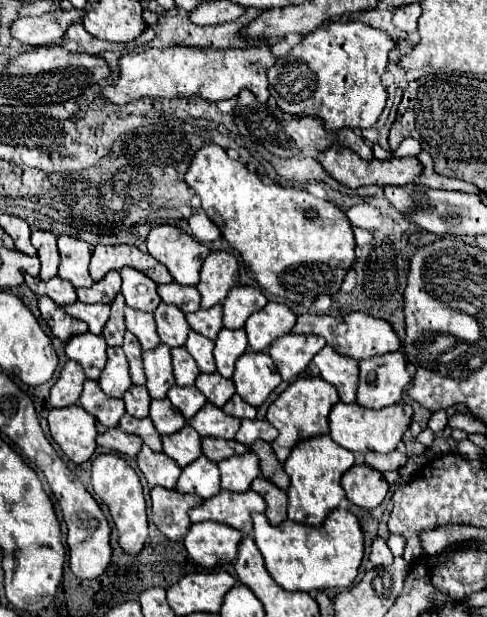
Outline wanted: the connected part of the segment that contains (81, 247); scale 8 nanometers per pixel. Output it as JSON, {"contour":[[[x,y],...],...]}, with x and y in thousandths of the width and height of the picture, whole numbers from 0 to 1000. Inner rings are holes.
{"contour":[[[123,381],[119,404],[123,404],[123,417],[127,417],[119,449],[148,455],[152,465],[185,465],[193,459],[181,442],[189,400],[168,387],[156,387],[144,381]]]}

